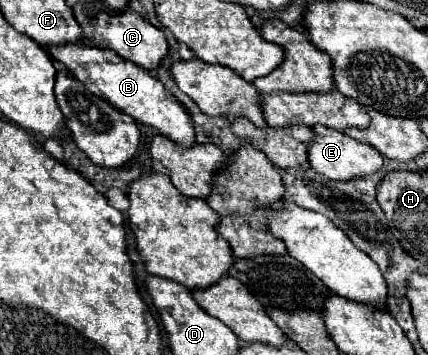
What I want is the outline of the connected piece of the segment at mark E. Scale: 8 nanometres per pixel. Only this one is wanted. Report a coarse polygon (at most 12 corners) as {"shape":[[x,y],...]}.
{"shape":[[315,124],[307,160],[345,182],[373,174],[383,156],[369,144]]}

